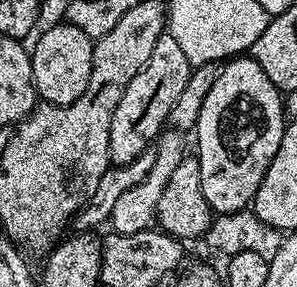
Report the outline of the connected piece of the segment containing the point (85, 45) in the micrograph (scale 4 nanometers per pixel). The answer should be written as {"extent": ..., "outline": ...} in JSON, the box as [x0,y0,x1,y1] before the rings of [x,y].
{"extent":[30,22,94,104],"outline":[[[67,22],[56,24],[38,36],[36,45],[30,48],[32,83],[36,86],[37,97],[45,104],[73,104],[90,82],[94,41],[78,26]]]}

